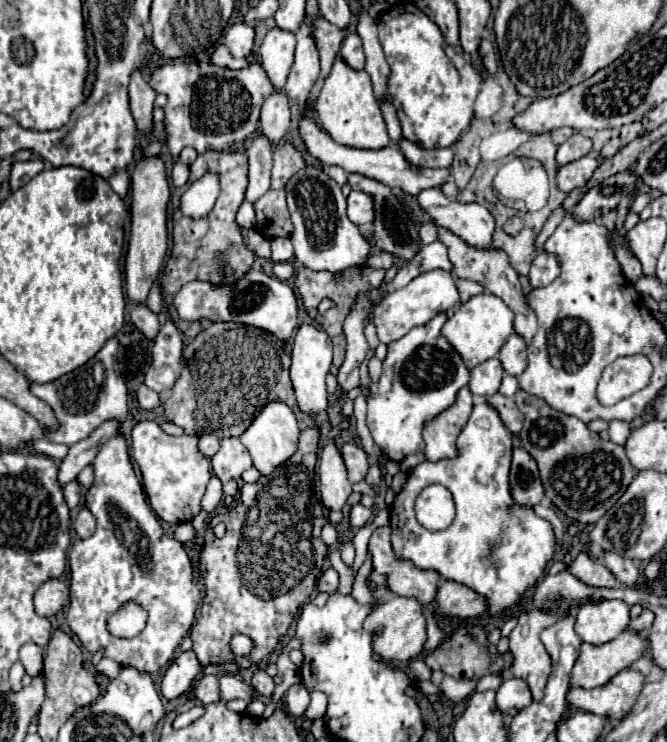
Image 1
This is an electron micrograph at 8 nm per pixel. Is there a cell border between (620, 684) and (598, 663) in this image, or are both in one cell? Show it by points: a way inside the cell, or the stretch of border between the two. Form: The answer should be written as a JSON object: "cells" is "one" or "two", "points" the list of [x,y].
{"cells":"two","points":[[571,686],[579,686],[591,690],[598,686],[604,686],[616,674],[619,674],[622,670],[629,669]]}

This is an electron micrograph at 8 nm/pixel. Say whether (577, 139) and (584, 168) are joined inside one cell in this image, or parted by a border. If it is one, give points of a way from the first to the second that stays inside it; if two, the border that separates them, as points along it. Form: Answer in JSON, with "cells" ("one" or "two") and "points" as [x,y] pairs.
{"cells":"two","points":[[559,167],[580,160],[580,158],[591,153]]}

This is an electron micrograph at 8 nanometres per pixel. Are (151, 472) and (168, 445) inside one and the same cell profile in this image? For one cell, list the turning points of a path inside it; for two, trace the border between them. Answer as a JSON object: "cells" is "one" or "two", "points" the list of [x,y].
{"cells":"one","points":[[158,458]]}

